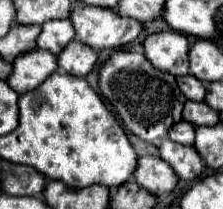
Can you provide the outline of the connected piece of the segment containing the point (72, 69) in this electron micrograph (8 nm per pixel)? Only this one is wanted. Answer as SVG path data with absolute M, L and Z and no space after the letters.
M71 41L59 55L57 55L57 65L61 71L75 75L75 77L85 77L93 65L97 63L97 55L91 47L85 47L79 41Z

